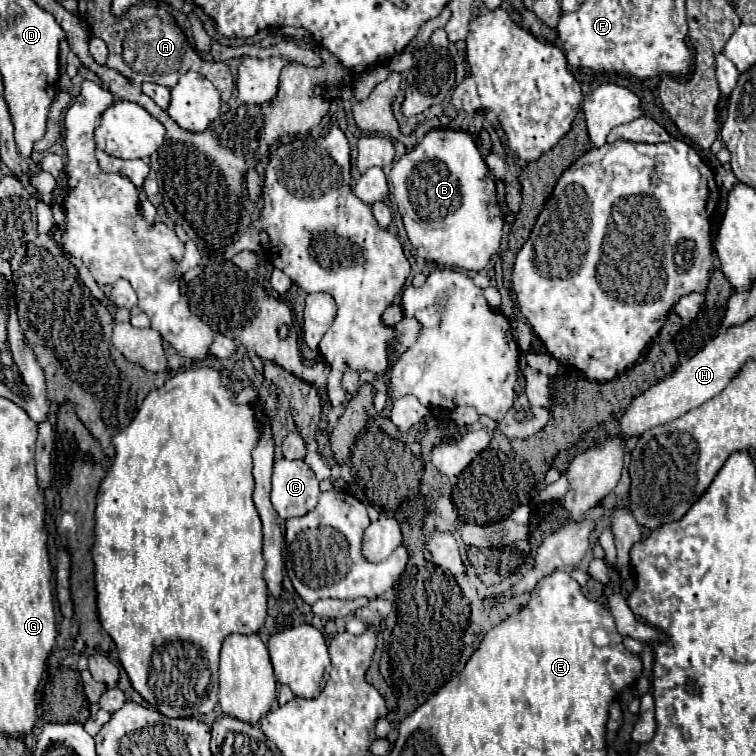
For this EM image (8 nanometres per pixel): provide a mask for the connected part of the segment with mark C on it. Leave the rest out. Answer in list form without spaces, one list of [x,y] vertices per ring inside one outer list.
[[[278,458],[272,468],[272,506],[280,518],[304,516],[318,504],[318,478],[304,460]]]

